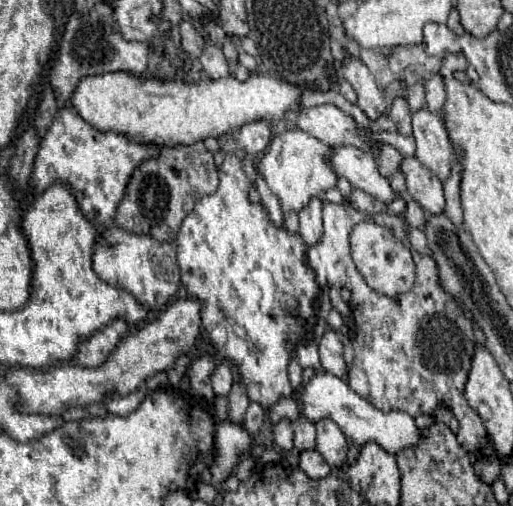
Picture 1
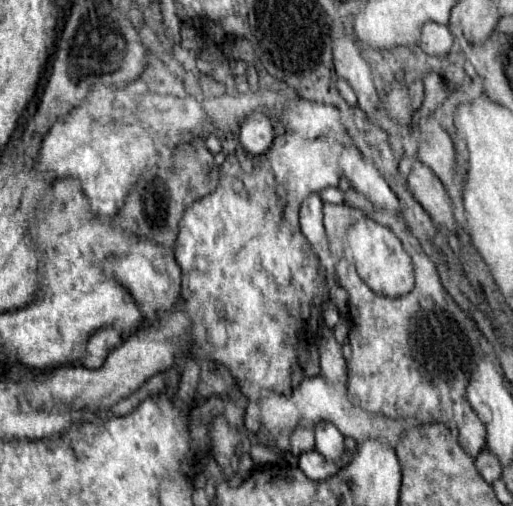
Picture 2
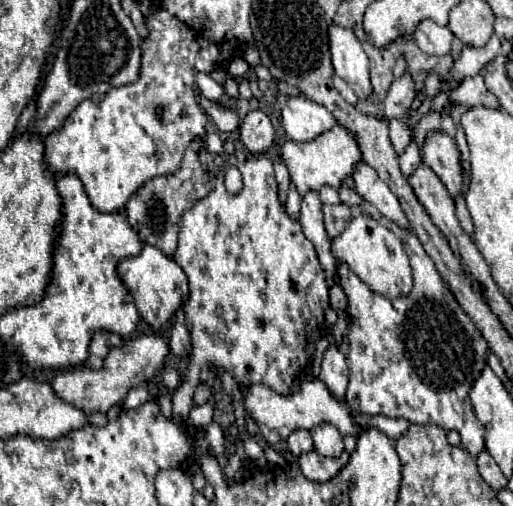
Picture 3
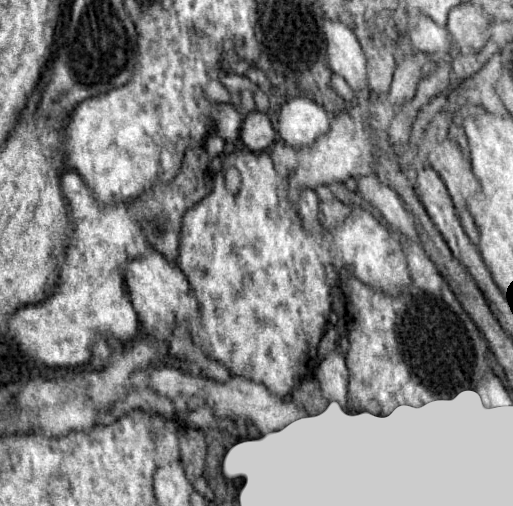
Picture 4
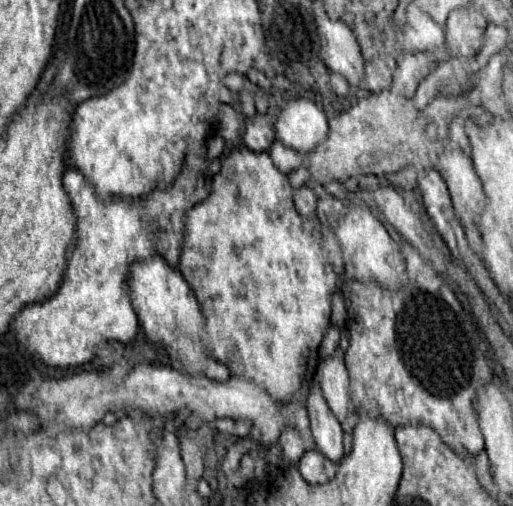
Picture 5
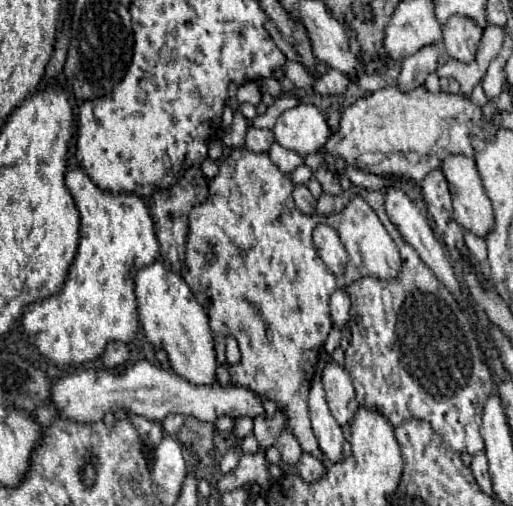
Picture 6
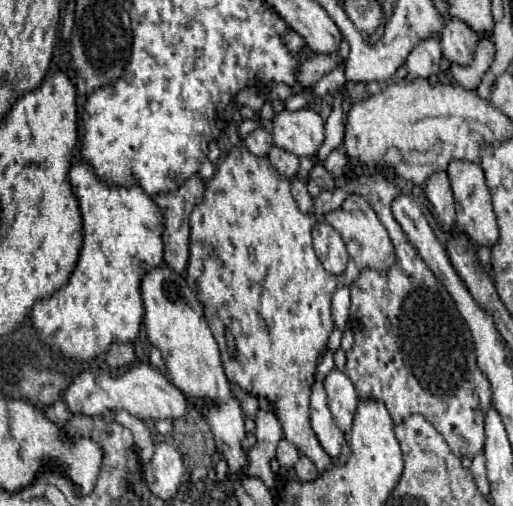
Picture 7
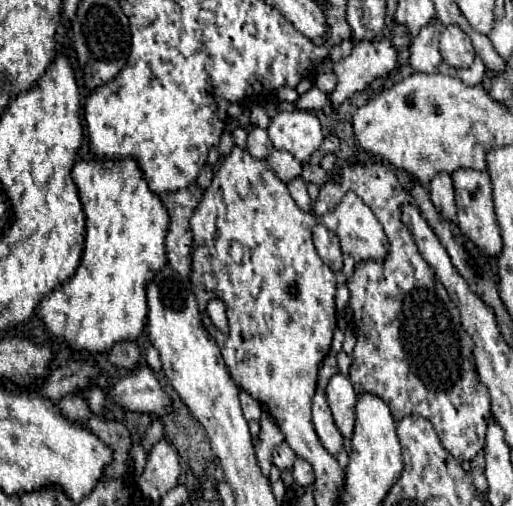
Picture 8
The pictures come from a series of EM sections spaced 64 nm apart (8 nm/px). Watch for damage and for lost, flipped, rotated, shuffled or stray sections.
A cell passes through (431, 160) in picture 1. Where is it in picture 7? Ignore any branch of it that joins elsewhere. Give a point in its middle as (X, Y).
(474, 215)

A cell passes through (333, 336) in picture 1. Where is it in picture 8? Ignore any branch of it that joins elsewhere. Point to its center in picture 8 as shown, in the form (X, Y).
(342, 399)

